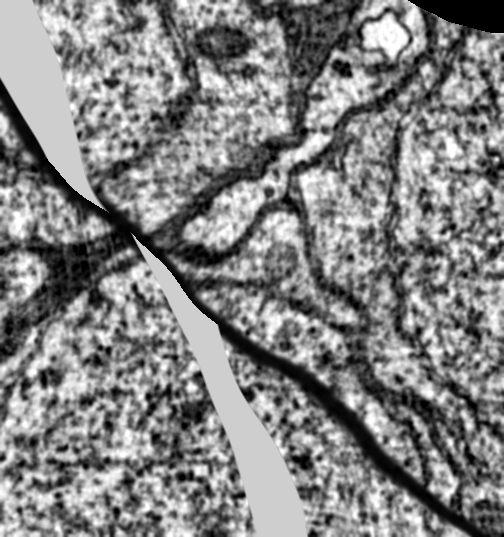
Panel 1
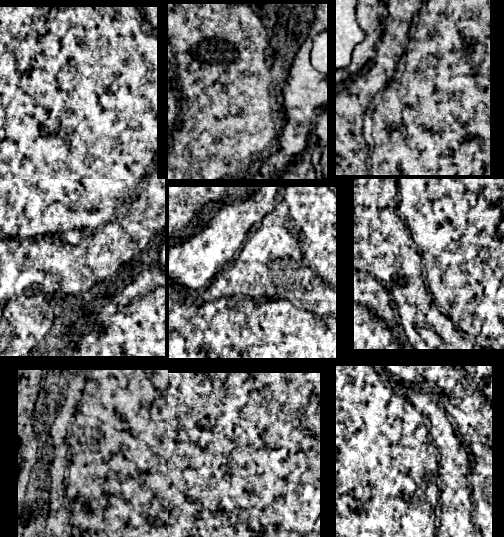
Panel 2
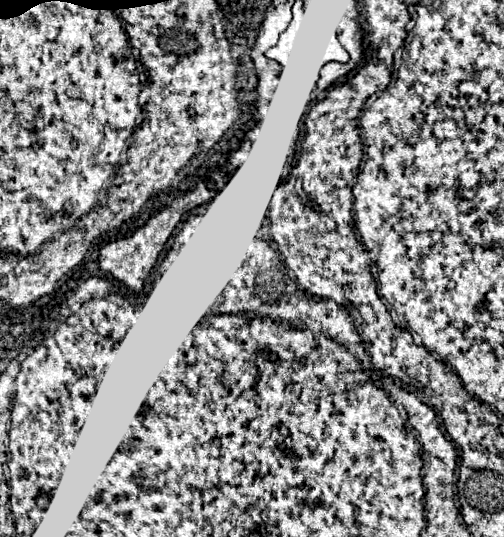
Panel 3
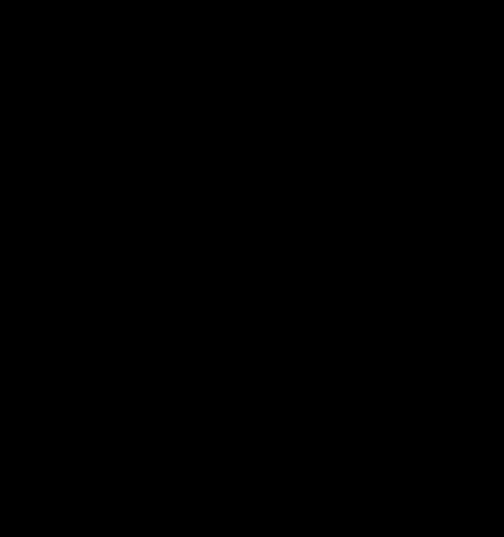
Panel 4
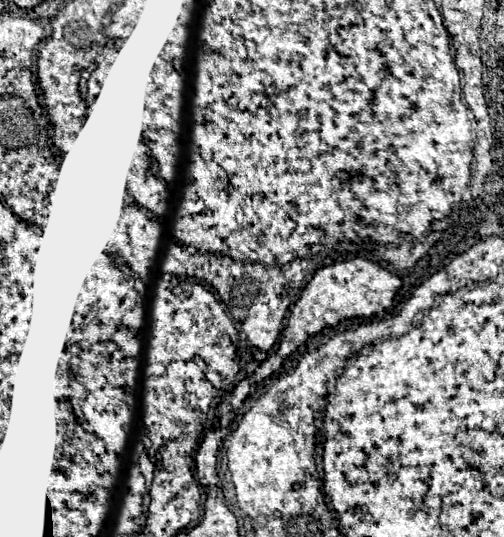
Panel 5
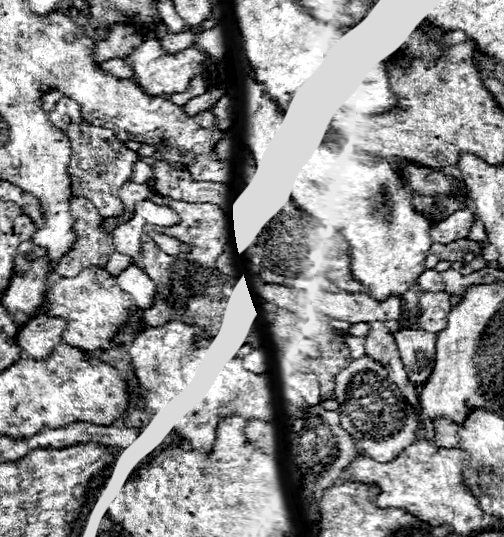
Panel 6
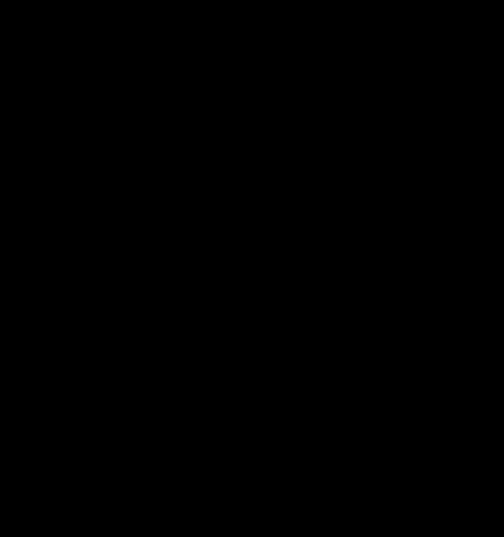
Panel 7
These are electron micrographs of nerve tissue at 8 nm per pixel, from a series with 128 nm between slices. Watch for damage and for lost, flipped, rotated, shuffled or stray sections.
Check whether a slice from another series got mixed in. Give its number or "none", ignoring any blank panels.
6

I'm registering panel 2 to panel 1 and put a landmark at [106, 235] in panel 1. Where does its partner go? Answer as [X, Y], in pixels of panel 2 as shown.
[109, 272]

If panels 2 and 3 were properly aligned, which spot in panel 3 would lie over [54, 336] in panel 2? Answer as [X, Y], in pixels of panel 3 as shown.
[8, 341]

